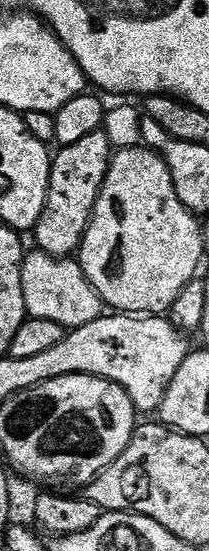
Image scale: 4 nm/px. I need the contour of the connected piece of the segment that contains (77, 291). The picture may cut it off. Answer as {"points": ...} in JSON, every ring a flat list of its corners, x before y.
{"points":[[31,250,22,260,22,288,26,314,31,319,56,321,64,329,88,325,104,314,104,304,96,289,88,281,81,262,74,257,49,255]]}

